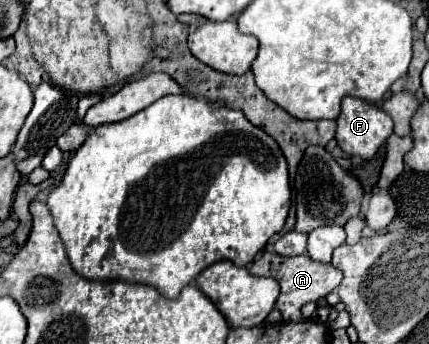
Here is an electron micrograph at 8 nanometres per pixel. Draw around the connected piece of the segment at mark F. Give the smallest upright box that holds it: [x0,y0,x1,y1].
[337,98,393,160]

